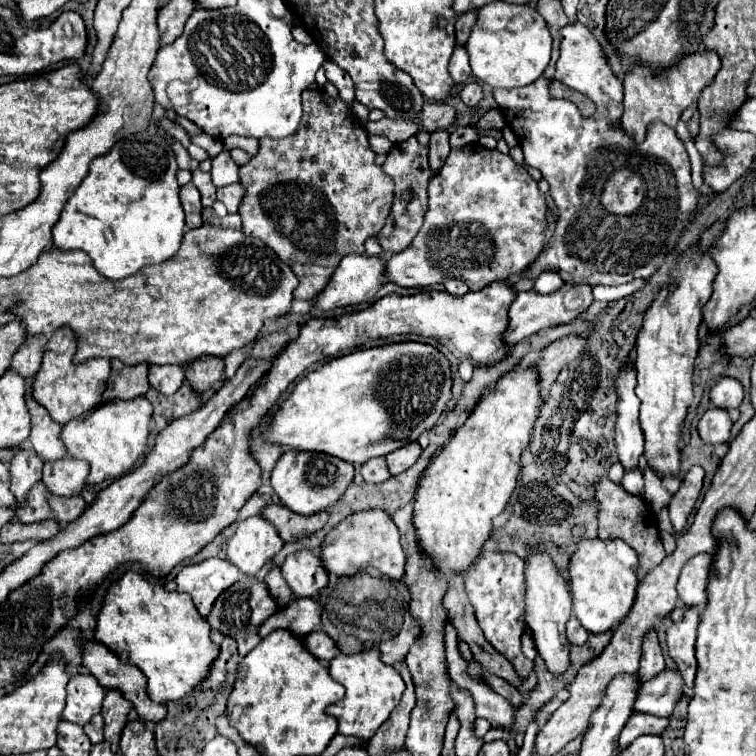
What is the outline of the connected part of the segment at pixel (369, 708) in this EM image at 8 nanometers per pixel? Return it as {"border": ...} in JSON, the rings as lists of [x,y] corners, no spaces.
{"border":[[[368,648],[350,656],[334,656],[328,664],[328,674],[346,688],[344,698],[338,704],[326,708],[326,712],[338,720],[338,732],[346,736],[372,738],[372,734],[384,724],[384,720],[388,720],[390,712],[398,706],[404,692],[404,680],[400,678],[394,666],[388,666],[380,660],[376,648]]]}

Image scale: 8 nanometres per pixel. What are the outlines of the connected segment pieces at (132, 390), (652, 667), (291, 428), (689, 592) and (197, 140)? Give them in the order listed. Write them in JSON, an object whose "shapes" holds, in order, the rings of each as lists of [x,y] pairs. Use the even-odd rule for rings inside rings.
{"shapes":[[[[112,360],[112,372],[108,378],[108,388],[104,392],[104,400],[110,402],[114,398],[132,400],[136,396],[144,396],[148,392],[148,366],[124,366],[118,360]]],[[[650,630],[644,636],[644,644],[642,644],[642,662],[640,662],[640,678],[652,678],[656,674],[660,674],[660,670],[664,670],[664,656],[660,652],[660,644],[658,644],[658,636],[656,630]]],[[[422,342],[356,350],[306,374],[278,406],[264,440],[300,452],[322,452],[354,466],[416,442],[446,408],[452,378],[440,352]]],[[[696,554],[684,564],[678,586],[676,586],[678,596],[684,602],[684,606],[704,608],[704,604],[708,600],[706,598],[706,580],[710,574],[710,564],[712,564],[710,554]]],[[[196,134],[196,136],[192,136],[190,140],[192,140],[192,144],[200,146],[200,148],[204,148],[208,154],[212,154],[212,158],[224,150],[222,142],[220,142],[218,138],[212,138],[212,136],[208,136],[208,134]]]]}

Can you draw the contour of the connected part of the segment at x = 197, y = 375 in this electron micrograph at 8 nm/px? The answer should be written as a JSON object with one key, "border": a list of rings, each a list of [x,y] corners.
{"border":[[[196,358],[186,366],[186,378],[192,386],[204,394],[212,388],[212,382],[224,380],[224,360],[222,358]]]}

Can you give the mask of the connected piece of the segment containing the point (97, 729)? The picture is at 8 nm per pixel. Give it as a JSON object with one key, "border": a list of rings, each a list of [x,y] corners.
{"border":[[[96,714],[96,716],[92,718],[92,722],[88,722],[88,724],[84,726],[84,732],[88,734],[88,738],[90,738],[92,744],[98,744],[98,742],[102,740],[102,726],[104,726],[104,720],[102,720],[100,714]]]}

